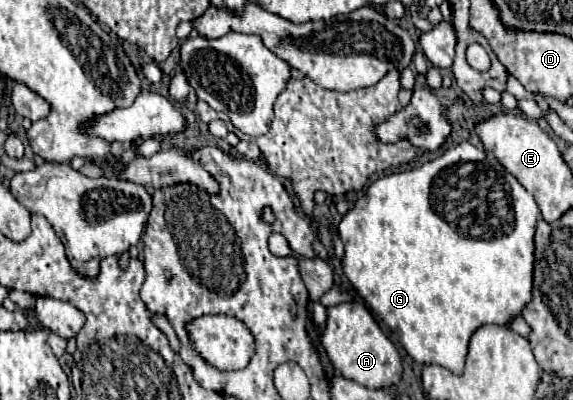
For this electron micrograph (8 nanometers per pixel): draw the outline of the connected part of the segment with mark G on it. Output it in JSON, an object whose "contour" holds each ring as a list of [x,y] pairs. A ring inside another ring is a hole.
{"contour":[[[463,141],[447,149],[441,157],[421,165],[419,169],[383,175],[369,185],[365,195],[357,199],[353,209],[347,211],[337,225],[339,237],[345,245],[341,267],[343,267],[345,277],[357,291],[357,295],[363,297],[369,309],[381,317],[381,321],[391,329],[391,333],[397,337],[397,341],[401,343],[401,347],[407,351],[407,355],[413,361],[437,363],[437,365],[451,369],[455,375],[461,375],[463,365],[465,365],[467,345],[469,345],[473,331],[485,325],[485,319],[497,319],[497,325],[507,325],[509,319],[519,315],[521,307],[529,303],[529,295],[533,289],[533,233],[535,233],[535,223],[539,217],[541,217],[541,211],[533,195],[509,171],[505,171],[505,167],[495,157],[489,157],[485,151],[473,147],[469,141]]]}

